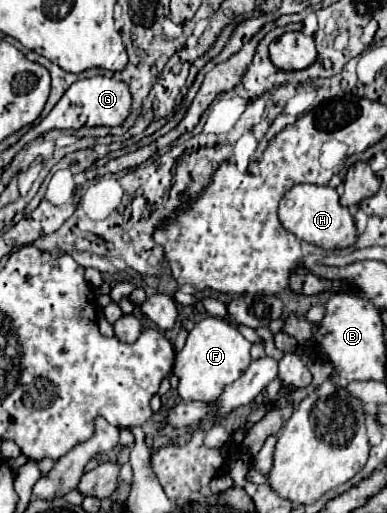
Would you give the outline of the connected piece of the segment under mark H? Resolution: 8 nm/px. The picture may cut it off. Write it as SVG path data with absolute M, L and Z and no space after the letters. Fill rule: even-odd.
M295 185L279 205L279 221L297 239L325 249L347 249L357 241L355 221L347 207L341 207L339 193L333 187Z

